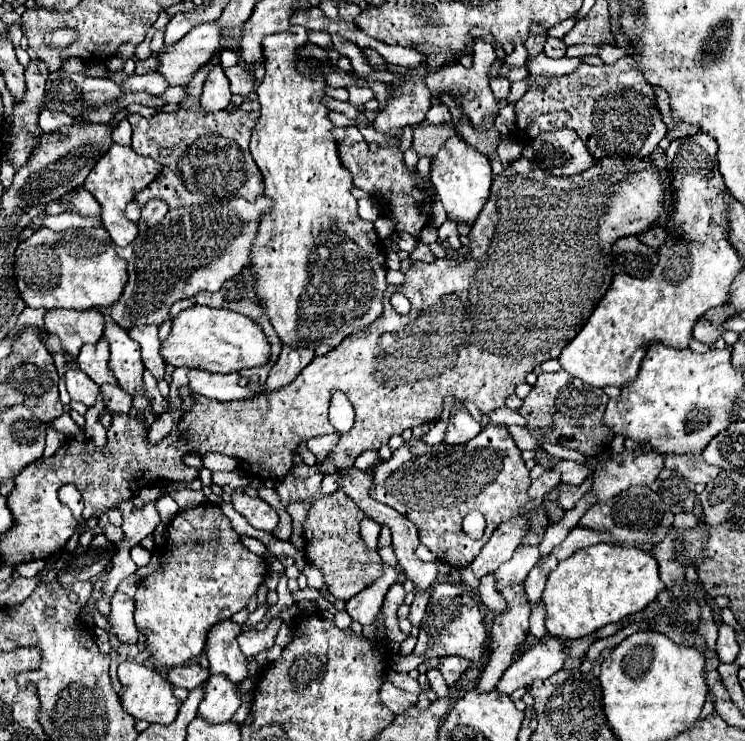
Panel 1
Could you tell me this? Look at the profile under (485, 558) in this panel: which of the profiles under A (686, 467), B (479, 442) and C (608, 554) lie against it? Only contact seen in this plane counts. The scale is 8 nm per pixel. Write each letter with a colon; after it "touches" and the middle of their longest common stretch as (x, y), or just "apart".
A: apart
B: touches (499, 526)
C: apart

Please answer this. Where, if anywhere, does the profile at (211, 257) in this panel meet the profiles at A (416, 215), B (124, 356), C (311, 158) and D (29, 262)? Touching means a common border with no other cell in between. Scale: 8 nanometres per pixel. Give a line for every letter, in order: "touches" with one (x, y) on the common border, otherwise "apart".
A: apart
B: touches (114, 321)
C: touches (258, 225)
D: touches (126, 272)

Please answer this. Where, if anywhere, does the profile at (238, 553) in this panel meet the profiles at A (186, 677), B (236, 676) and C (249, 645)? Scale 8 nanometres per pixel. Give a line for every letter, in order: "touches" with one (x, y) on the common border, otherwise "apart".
A: touches (176, 666)
B: touches (210, 629)
C: apart

